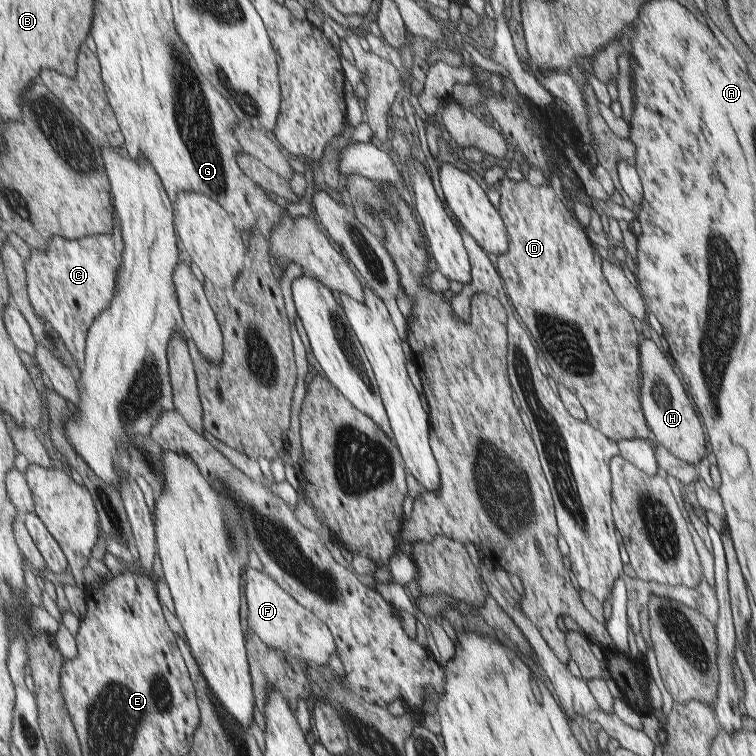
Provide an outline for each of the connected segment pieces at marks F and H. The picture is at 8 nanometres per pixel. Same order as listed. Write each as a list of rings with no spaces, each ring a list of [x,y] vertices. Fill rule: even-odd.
[[[247,567],[246,580],[246,622],[252,634],[255,634],[267,648],[287,652],[298,661],[313,662],[318,666],[327,664],[329,656],[336,648],[327,626],[310,610],[303,608],[290,594],[277,586],[269,576]]]
[[[643,339],[642,350],[642,410],[647,424],[650,425],[654,445],[661,445],[677,460],[696,466],[705,457],[705,436],[699,418],[681,385],[681,378],[675,375],[671,364],[667,361],[659,341],[655,344],[651,340]]]

